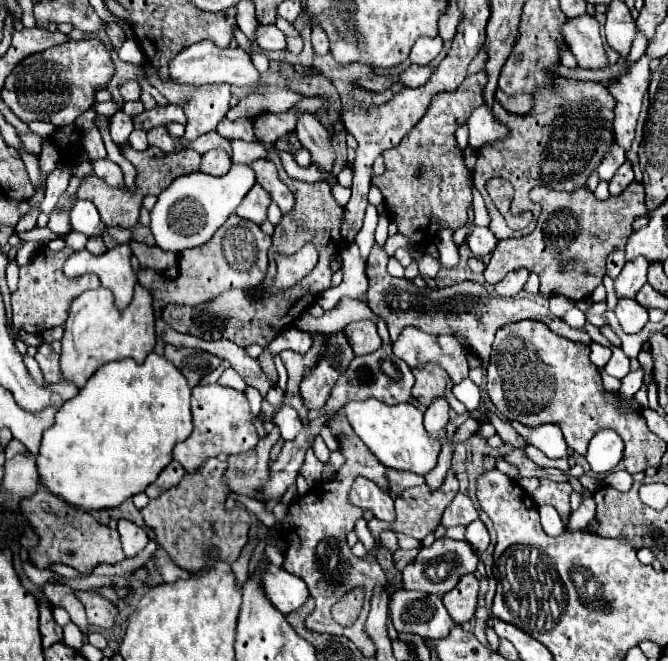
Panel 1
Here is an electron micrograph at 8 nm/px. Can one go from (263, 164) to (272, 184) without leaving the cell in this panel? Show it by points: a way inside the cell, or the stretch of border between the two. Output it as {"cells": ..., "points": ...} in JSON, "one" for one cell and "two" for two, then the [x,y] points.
{"cells":"one","points":[[267,174]]}

